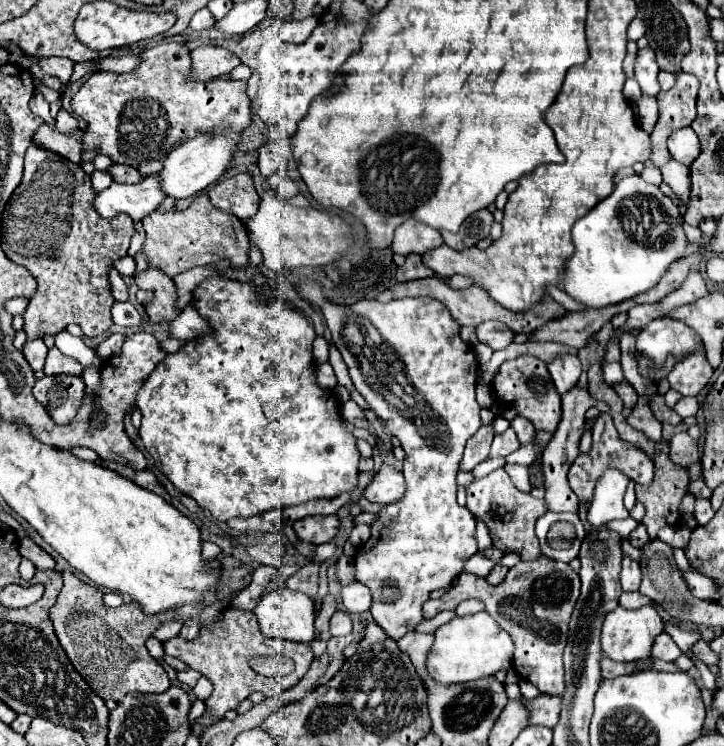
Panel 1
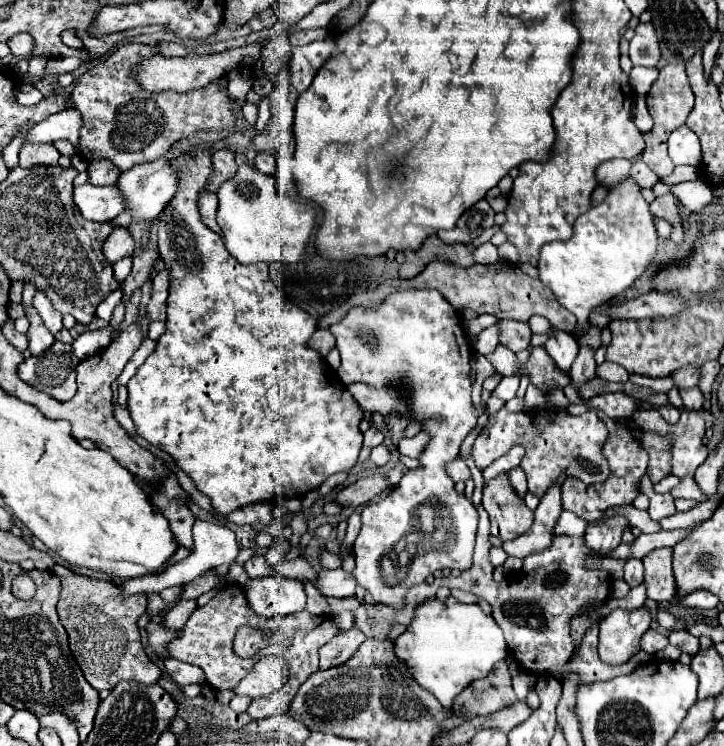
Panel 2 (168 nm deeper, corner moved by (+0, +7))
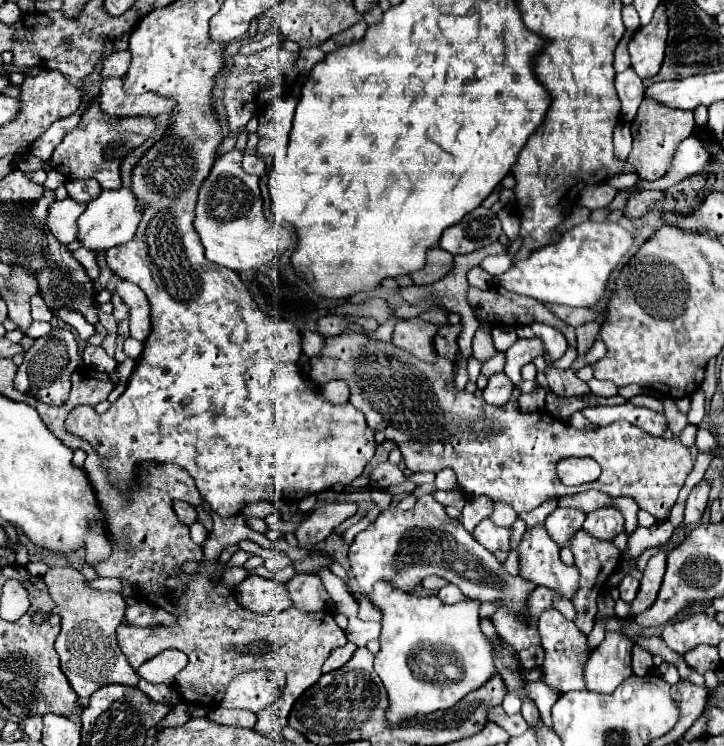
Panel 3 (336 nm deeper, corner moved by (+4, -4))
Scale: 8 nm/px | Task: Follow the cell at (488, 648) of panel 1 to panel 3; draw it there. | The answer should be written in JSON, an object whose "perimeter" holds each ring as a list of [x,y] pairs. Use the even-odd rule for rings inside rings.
{"perimeter":[[[378,581],[368,595],[370,603],[382,613],[382,629],[380,629],[380,651],[374,657],[374,671],[380,675],[384,689],[388,693],[388,709],[386,719],[388,727],[400,727],[400,721],[412,719],[416,715],[428,715],[440,709],[454,707],[462,697],[470,691],[482,687],[494,673],[492,649],[486,637],[480,631],[476,601],[462,601],[456,605],[446,605],[438,597],[416,597],[412,593],[400,591],[386,581]]]}

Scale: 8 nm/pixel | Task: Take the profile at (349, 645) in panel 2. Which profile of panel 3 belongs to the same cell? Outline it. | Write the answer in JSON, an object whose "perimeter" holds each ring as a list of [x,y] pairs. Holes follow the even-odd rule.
{"perimeter":[[[346,643],[344,647],[338,647],[338,649],[334,649],[332,651],[332,655],[326,659],[326,663],[322,665],[322,673],[330,673],[330,671],[334,671],[334,669],[338,669],[338,667],[342,667],[352,655],[354,655],[354,651],[356,651],[358,647],[354,645],[354,643]]]}

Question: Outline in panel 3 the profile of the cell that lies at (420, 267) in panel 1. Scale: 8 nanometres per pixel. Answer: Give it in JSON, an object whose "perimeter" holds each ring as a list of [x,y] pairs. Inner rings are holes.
{"perimeter":[[[440,247],[438,249],[430,249],[428,251],[428,265],[418,271],[418,273],[412,273],[410,277],[414,279],[416,285],[428,285],[428,283],[434,283],[438,281],[442,275],[446,275],[450,269],[452,269],[452,255],[442,251]]]}

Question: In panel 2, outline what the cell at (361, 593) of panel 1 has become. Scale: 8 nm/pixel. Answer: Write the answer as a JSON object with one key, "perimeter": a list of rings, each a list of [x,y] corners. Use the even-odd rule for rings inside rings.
{"perimeter":[[[322,570],[318,574],[316,586],[322,590],[324,596],[336,598],[350,598],[356,594],[356,580],[352,576],[344,576],[344,570]]]}

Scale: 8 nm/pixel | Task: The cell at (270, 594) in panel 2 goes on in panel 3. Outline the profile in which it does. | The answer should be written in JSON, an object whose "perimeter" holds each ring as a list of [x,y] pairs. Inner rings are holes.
{"perimeter":[[[248,575],[236,587],[236,599],[242,607],[248,607],[254,613],[268,613],[272,609],[292,607],[290,597],[274,579]]]}

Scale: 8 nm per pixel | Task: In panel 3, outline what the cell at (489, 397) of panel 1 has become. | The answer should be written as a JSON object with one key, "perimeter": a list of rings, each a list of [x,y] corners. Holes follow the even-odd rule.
{"perimeter":[[[496,351],[496,355],[490,357],[490,359],[482,365],[482,373],[484,373],[486,377],[490,377],[490,375],[502,371],[502,369],[504,369],[504,363],[506,363],[506,353],[504,353],[504,351]]]}

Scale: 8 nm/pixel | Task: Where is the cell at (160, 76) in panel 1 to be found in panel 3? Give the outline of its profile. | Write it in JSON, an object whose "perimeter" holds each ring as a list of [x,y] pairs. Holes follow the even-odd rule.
{"perimeter":[[[90,103],[76,125],[62,143],[54,149],[50,167],[52,171],[62,173],[66,179],[96,179],[102,189],[118,189],[120,181],[120,163],[128,151],[144,143],[154,131],[154,119],[150,117],[110,117],[98,103]]]}

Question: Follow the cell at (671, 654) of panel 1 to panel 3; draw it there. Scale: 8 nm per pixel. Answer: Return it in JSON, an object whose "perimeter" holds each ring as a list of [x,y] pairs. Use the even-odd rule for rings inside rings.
{"perimeter":[[[634,645],[634,649],[632,649],[632,669],[634,669],[634,675],[646,675],[652,667],[654,667],[652,655],[648,651],[644,651],[644,649],[640,649],[638,645]]]}

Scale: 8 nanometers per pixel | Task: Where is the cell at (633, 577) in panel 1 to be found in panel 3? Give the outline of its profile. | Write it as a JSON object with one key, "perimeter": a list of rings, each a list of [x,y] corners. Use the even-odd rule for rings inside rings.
{"perimeter":[[[630,575],[624,577],[624,581],[622,581],[620,587],[618,587],[618,591],[620,591],[620,599],[626,601],[626,603],[630,603],[630,601],[636,597],[638,587],[640,587],[640,583],[638,583],[634,577],[630,577]]]}

